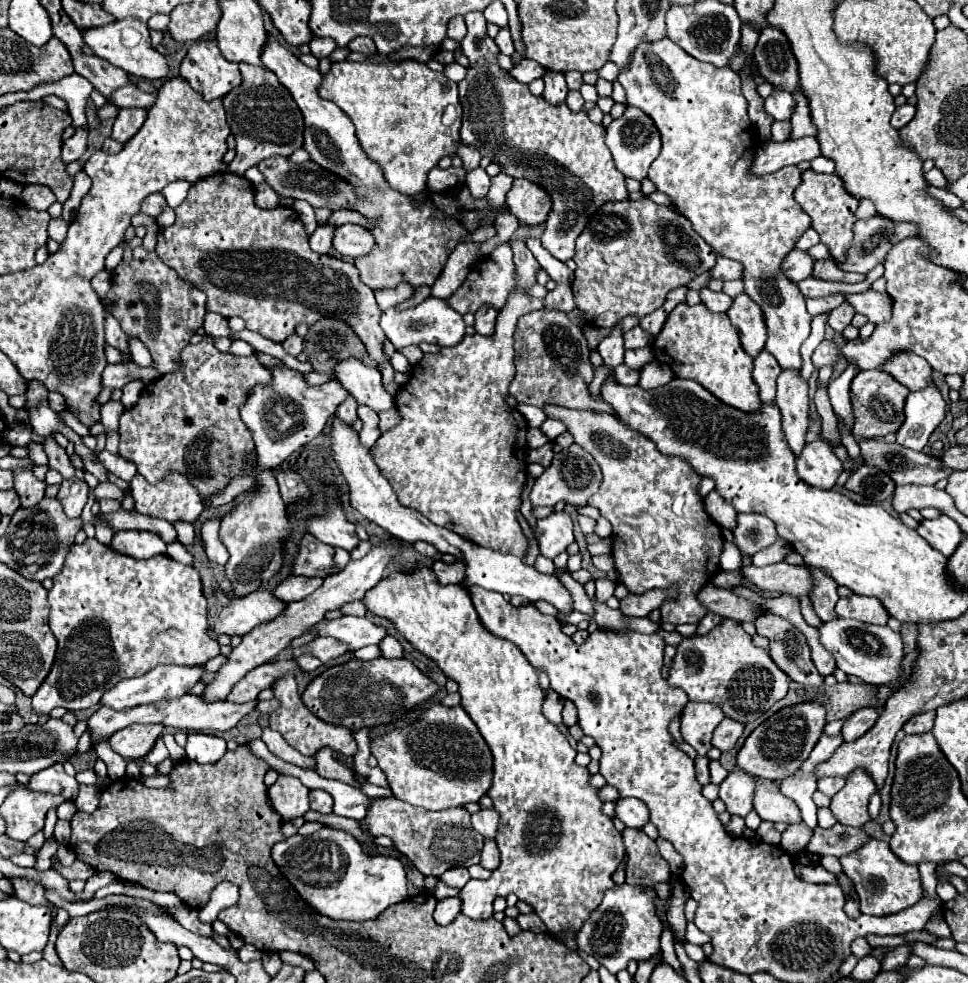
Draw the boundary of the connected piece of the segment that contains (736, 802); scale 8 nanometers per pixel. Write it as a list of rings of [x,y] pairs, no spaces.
[[[733,771],[719,787],[719,799],[725,803],[727,813],[747,817],[751,811],[751,793],[755,785],[745,771]]]

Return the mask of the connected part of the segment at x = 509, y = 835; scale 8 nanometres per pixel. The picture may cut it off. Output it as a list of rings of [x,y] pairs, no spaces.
[[[419,565],[409,573],[391,573],[367,591],[363,603],[371,613],[389,619],[415,649],[433,659],[437,667],[459,685],[461,705],[481,731],[493,755],[493,781],[487,795],[493,801],[493,809],[501,815],[495,837],[501,851],[501,865],[487,881],[472,878],[459,891],[463,915],[471,919],[491,919],[493,899],[497,895],[515,893],[533,907],[551,933],[579,931],[601,905],[605,891],[615,887],[611,877],[623,859],[625,847],[621,833],[613,827],[613,819],[601,811],[603,801],[599,789],[589,785],[591,773],[587,767],[575,763],[577,751],[569,745],[565,735],[543,717],[541,705],[545,693],[537,683],[537,671],[513,643],[495,639],[483,631],[465,587],[435,583],[435,575],[431,575],[429,567]]]

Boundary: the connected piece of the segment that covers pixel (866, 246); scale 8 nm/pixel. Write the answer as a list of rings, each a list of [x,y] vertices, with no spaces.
[[[877,215],[865,221],[855,221],[853,225],[853,243],[847,249],[845,261],[837,263],[841,271],[869,273],[877,263],[881,263],[891,249],[889,237],[893,233],[895,223],[887,223]]]

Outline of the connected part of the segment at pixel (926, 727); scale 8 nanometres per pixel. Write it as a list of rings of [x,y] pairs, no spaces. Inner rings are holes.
[[[925,711],[925,713],[919,713],[915,717],[911,717],[903,729],[905,733],[909,735],[915,735],[915,733],[927,733],[933,729],[933,721],[935,721],[935,711]]]

